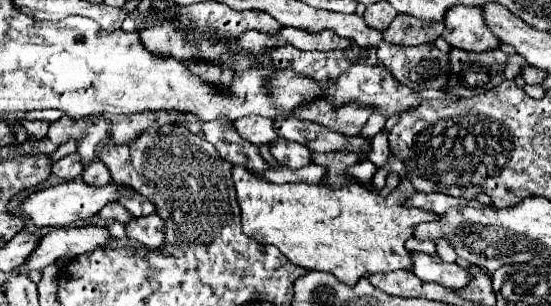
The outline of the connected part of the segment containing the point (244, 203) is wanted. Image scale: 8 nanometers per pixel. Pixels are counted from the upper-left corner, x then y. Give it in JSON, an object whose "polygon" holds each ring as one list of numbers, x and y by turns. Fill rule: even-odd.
{"polygon":[[234,166,232,180,238,192,238,204,242,212,242,230,248,238,260,244,276,246,286,258,290,258,296,266,306,270,322,270,332,272,340,282,354,286,362,276,372,272,390,272,390,270,410,270,410,254,404,248,404,242,412,238,412,226,418,222,432,220,432,212,406,208,404,200,412,196,412,184,406,180,400,188,392,190,388,196,380,196,364,188,362,184,342,186,342,190,332,190,330,186,314,186,314,184,274,184,246,168]]}

